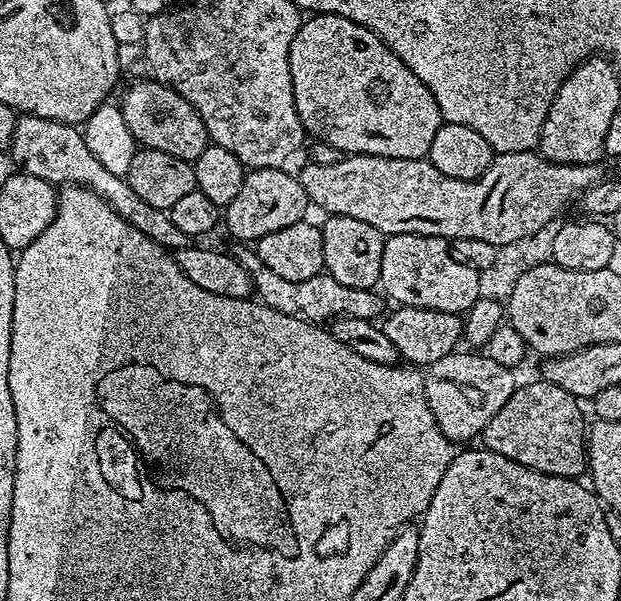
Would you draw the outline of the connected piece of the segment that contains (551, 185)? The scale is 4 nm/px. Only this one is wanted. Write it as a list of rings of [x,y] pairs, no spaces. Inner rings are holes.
[[[532,150],[496,155],[487,172],[483,172],[483,176],[479,176],[476,182],[443,176],[443,172],[439,172],[439,168],[435,168],[425,158],[399,160],[350,154],[341,157],[339,164],[306,161],[304,165],[299,171],[303,192],[309,197],[310,203],[325,210],[326,215],[355,216],[355,220],[364,220],[366,224],[371,224],[371,228],[379,228],[379,232],[386,236],[422,234],[446,240],[470,238],[487,240],[487,244],[495,244],[497,247],[535,234],[548,221],[558,217],[562,213],[560,210],[572,198],[574,201],[588,186],[596,186],[603,178],[600,165],[573,166],[570,162],[548,162],[540,153]]]

